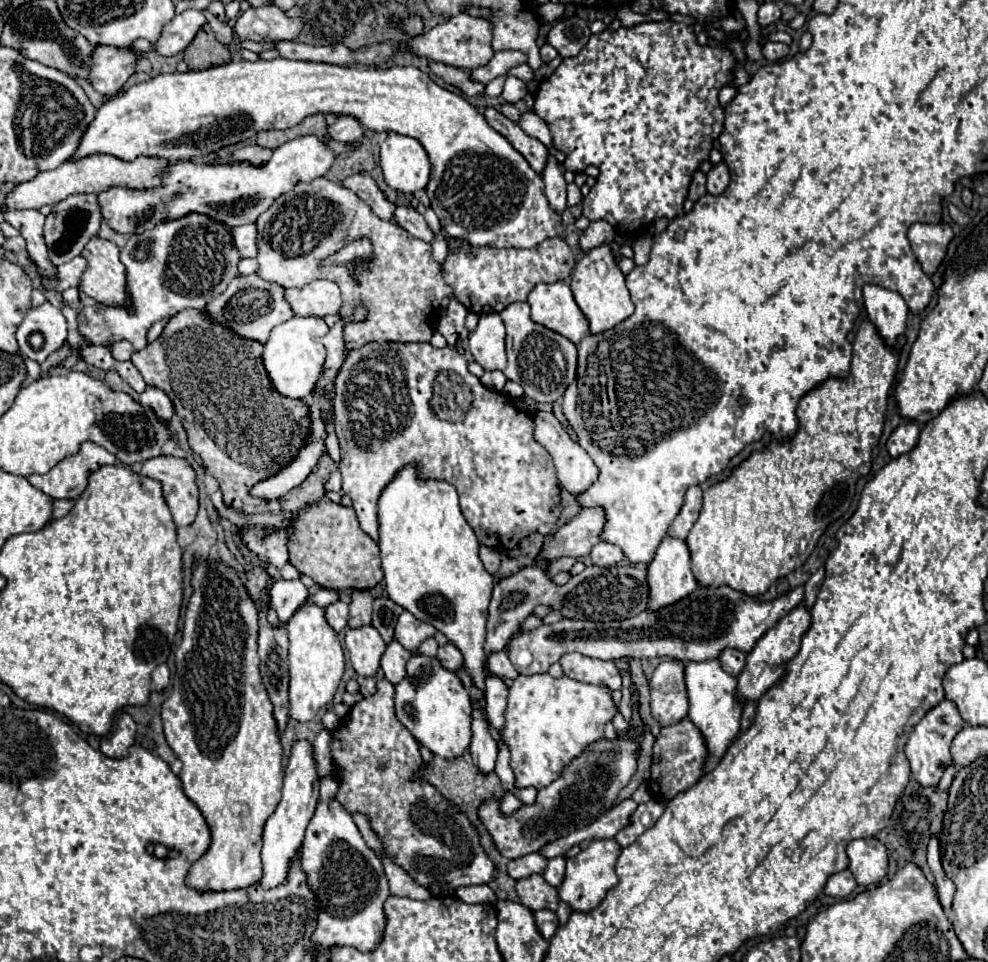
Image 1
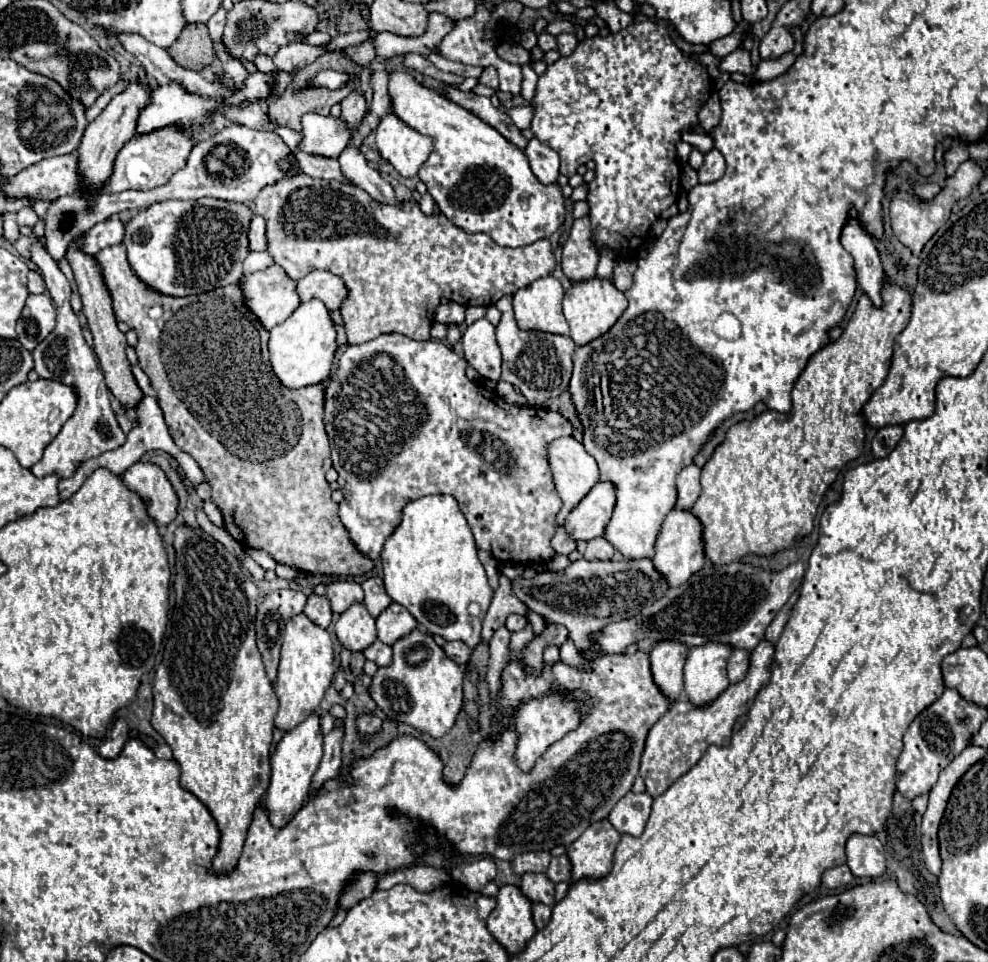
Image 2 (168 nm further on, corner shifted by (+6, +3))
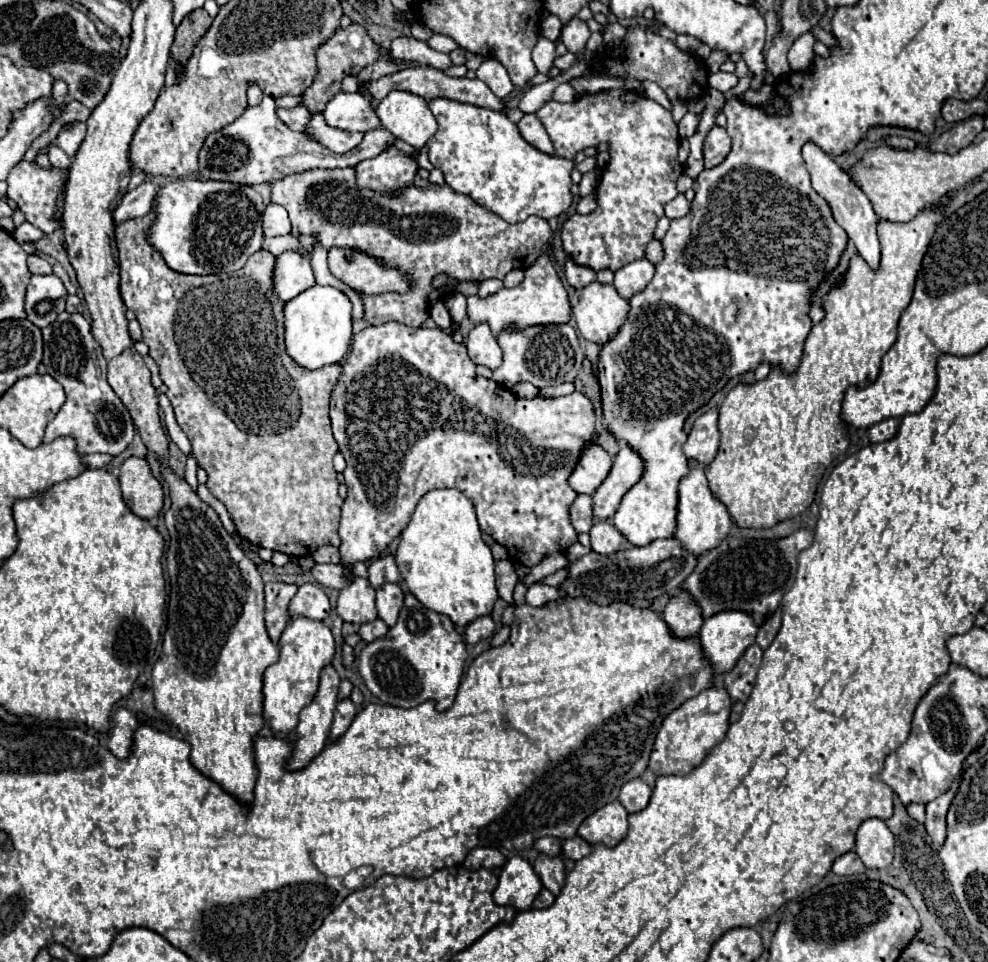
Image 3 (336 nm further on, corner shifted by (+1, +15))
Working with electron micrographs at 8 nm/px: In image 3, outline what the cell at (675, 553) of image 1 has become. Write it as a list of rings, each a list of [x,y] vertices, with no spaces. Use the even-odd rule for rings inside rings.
[[[692,468],[688,472],[688,476],[680,482],[674,538],[682,544],[684,550],[692,552],[694,556],[700,556],[702,552],[718,548],[720,542],[728,536],[730,528],[732,528],[730,514],[728,514],[726,506],[712,496],[712,492],[708,488],[708,480],[704,476],[704,470],[702,468]]]

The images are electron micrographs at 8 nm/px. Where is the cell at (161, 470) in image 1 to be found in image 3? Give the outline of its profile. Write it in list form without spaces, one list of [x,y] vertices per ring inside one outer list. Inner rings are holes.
[[[130,456],[120,466],[118,480],[122,486],[122,496],[136,516],[144,520],[154,520],[160,516],[164,506],[164,490],[154,478],[146,458]]]

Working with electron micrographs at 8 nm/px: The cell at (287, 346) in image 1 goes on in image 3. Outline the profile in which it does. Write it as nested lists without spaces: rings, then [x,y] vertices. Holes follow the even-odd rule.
[[[318,286],[304,290],[292,298],[284,308],[284,342],[288,356],[306,370],[318,370],[328,364],[338,364],[348,352],[352,340],[352,304],[332,286]]]

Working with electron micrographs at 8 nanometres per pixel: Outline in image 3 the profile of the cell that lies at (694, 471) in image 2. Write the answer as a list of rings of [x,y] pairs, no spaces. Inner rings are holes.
[[[712,410],[694,422],[694,428],[688,434],[688,442],[684,444],[684,454],[688,460],[696,460],[702,466],[708,466],[714,460],[720,440],[716,422],[718,422],[718,410]]]

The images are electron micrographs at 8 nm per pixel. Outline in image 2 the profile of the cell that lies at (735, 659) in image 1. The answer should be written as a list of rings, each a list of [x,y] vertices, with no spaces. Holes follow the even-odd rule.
[[[733,650],[733,654],[729,656],[729,662],[727,662],[727,672],[729,672],[731,684],[737,684],[747,676],[749,658],[751,658],[749,650]]]

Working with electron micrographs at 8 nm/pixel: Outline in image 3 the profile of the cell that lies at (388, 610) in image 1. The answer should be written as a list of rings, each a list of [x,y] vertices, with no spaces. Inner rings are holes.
[[[382,556],[382,558],[370,562],[370,566],[368,566],[368,582],[374,588],[380,588],[386,582],[402,584],[402,576],[400,576],[400,572],[396,568],[394,556]]]

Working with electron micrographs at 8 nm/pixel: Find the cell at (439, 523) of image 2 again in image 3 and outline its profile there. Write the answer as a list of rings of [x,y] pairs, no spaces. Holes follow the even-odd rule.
[[[456,488],[430,490],[422,496],[410,524],[400,534],[400,544],[396,548],[396,566],[404,578],[404,588],[412,592],[412,596],[416,596],[428,610],[448,616],[458,626],[466,626],[480,616],[490,616],[492,606],[498,600],[492,552],[482,540],[472,502]]]

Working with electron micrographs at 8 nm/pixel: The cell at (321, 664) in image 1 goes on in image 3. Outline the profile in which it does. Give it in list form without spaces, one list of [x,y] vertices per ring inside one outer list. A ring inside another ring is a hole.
[[[296,616],[282,632],[278,648],[280,660],[264,672],[264,720],[274,732],[290,734],[298,724],[300,710],[314,700],[320,684],[320,672],[332,664],[336,644],[330,628],[324,622]]]

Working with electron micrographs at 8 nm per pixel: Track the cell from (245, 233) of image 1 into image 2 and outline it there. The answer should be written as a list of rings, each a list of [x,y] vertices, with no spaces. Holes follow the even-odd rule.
[[[255,216],[251,220],[249,228],[249,246],[251,250],[265,250],[267,248],[267,234],[265,234],[265,220],[261,216]]]

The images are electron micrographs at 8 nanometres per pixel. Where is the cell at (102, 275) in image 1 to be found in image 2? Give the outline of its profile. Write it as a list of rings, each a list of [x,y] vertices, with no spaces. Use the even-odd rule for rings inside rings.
[[[123,244],[109,246],[95,258],[111,292],[117,321],[125,322],[137,332],[139,342],[135,350],[139,366],[157,392],[175,444],[193,456],[211,484],[211,500],[223,512],[223,528],[245,548],[265,550],[275,562],[307,574],[367,574],[375,562],[357,552],[347,540],[347,532],[339,520],[339,506],[331,500],[331,488],[325,480],[331,468],[329,440],[323,426],[325,388],[323,384],[315,384],[291,390],[279,382],[269,362],[269,332],[245,306],[241,286],[229,284],[199,296],[169,296],[137,278],[127,262]]]

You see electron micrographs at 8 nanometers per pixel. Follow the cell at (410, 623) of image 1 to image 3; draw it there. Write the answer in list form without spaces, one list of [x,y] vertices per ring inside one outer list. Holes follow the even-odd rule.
[[[382,584],[376,590],[376,608],[378,616],[388,624],[394,626],[400,614],[400,608],[404,606],[404,590],[398,584]]]

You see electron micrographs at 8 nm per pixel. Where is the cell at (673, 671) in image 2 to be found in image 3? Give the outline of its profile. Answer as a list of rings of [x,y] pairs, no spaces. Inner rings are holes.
[[[680,592],[678,596],[670,598],[662,618],[676,638],[694,638],[704,622],[698,604],[688,592]]]

